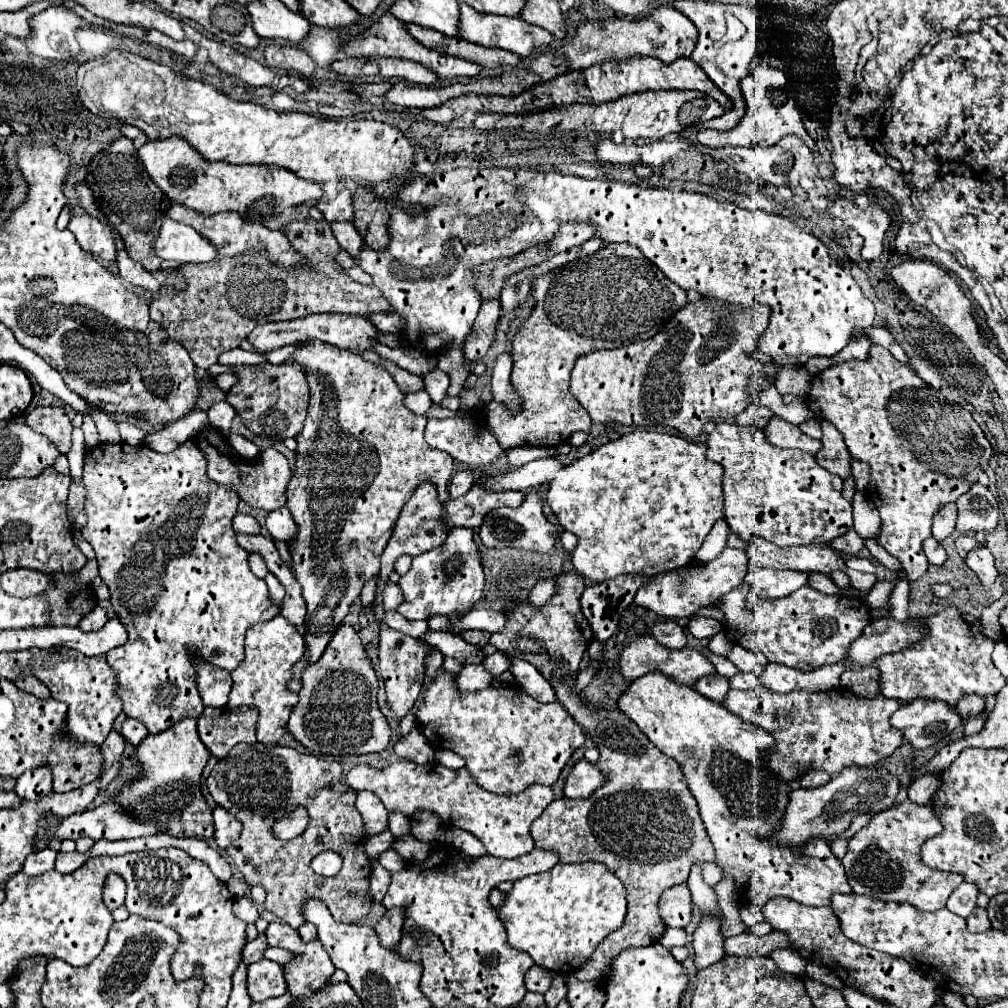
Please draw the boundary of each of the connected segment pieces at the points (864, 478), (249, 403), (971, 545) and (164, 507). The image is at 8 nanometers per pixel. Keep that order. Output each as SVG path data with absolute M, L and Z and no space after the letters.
M854 457L850 459L850 463L852 463L852 477L856 481L856 489L864 491L866 485L868 485L868 481L870 481L870 467L866 463L854 459Z
M242 365L232 367L232 373L236 373L238 383L226 391L226 399L254 435L260 439L286 441L302 431L310 393L306 375L298 365Z
M962 535L962 537L960 537L960 555L962 555L962 559L966 559L966 555L968 555L970 551L978 549L978 547L984 547L984 543L980 543L978 539L968 537L968 535Z
M188 439L186 443L182 443L176 451L172 451L168 455L156 453L146 445L100 443L94 449L90 449L84 457L84 485L86 485L86 491L88 491L88 497L86 497L88 523L82 527L82 537L94 547L96 561L98 561L98 567L100 567L100 577L110 589L112 607L114 607L114 611L118 611L116 615L128 631L128 641L122 647L116 647L106 655L108 665L116 673L116 681L118 681L116 695L124 703L124 713L126 713L126 717L142 721L146 725L148 733L154 733L154 735L162 733L164 729L174 727L182 719L188 719L188 717L198 719L200 713L204 711L204 703L198 695L196 681L194 681L194 667L192 667L190 657L186 653L188 643L206 643L206 659L220 669L232 671L234 667L240 665L240 661L244 657L244 633L246 633L246 629L254 623L262 623L262 621L268 621L268 619L276 617L278 611L280 611L276 605L268 603L266 583L250 571L248 553L236 541L236 533L232 529L232 517L236 515L236 505L238 505L240 499L238 499L236 493L230 493L230 489L214 485L214 481L208 479L206 457L200 453L200 447L194 443L194 439Z

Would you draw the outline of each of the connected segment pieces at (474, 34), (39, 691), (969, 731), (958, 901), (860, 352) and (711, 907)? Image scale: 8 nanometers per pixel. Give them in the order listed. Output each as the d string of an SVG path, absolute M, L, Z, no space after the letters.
M460 3L460 33L462 33L464 39L470 39L472 43L478 43L478 45L484 45L484 47L506 49L506 51L516 53L518 57L530 57L536 49L548 47L554 41L554 37L548 31L544 31L536 25L528 25L526 21L516 19L516 17L486 15L486 13L480 13L480 11L472 9L466 3Z
M20 677L16 681L16 687L22 689L22 691L26 691L26 693L32 693L38 699L50 699L52 697L50 689L46 685L42 685L42 681L38 681L36 677Z
M982 711L982 713L976 715L976 717L968 717L968 719L964 719L964 733L966 733L966 735L974 735L974 733L978 733L978 731L984 727L986 717L988 717L988 713Z
M962 883L948 899L948 909L960 917L968 917L972 913L972 909L976 907L976 895L978 895L978 889L974 883Z
M854 339L840 353L830 357L830 361L836 365L836 363L850 361L850 359L864 359L868 355L868 349L870 349L870 341L866 341L866 339Z
M702 861L694 863L692 869L690 869L690 877L686 881L690 893L692 893L692 901L694 905L698 905L702 909L702 913L710 913L710 915L718 915L722 917L720 909L718 909L718 903L716 903L716 893L712 887L708 887L704 881L702 881Z

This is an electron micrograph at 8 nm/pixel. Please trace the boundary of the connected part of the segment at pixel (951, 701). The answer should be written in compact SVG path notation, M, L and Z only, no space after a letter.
M948 605L948 607L940 609L938 613L924 619L924 637L920 639L920 643L916 643L904 651L886 655L886 657L878 657L878 661L874 661L874 665L882 673L880 675L880 693L884 697L900 699L902 703L908 703L914 699L932 699L932 701L940 699L952 707L966 695L978 695L982 699L996 695L1006 685L1006 679L992 663L994 645L996 645L996 641L984 635L984 625L980 623L978 617L972 617L970 613L960 611L956 605Z

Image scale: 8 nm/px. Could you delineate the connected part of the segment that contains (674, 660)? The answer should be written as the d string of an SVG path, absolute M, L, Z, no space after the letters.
M642 635L638 637L634 643L630 643L622 653L620 653L620 669L622 669L622 675L628 679L628 681L634 681L636 677L642 677L650 671L662 671L664 675L676 679L680 685L694 685L700 677L704 675L712 675L716 673L714 665L702 655L698 653L696 649L680 649L680 651L674 651L674 649L666 649L662 647L658 641L654 641L652 635Z

